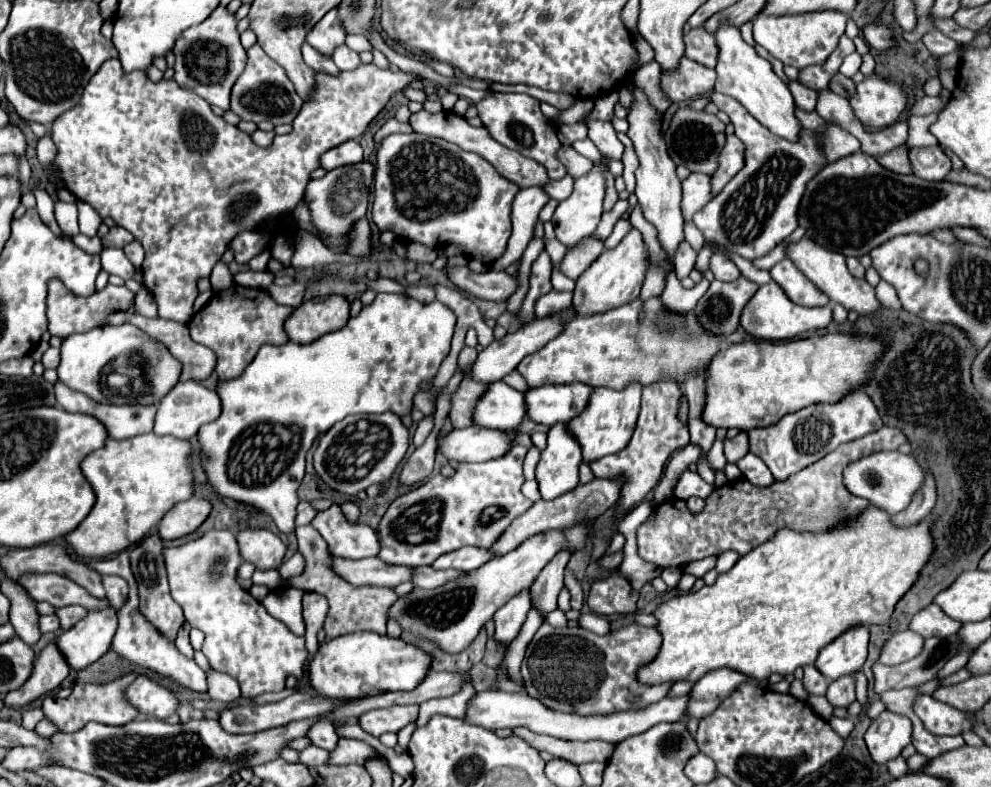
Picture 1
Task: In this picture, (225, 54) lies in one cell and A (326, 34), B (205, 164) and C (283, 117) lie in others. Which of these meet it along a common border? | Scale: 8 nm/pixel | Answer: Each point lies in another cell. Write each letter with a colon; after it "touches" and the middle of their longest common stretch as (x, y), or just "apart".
A: apart
B: touches (193, 92)
C: touches (236, 79)

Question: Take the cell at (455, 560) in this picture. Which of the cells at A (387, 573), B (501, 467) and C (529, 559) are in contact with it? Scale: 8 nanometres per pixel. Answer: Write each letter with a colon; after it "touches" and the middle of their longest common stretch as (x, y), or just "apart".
A: apart
B: touches (459, 549)
C: touches (480, 566)

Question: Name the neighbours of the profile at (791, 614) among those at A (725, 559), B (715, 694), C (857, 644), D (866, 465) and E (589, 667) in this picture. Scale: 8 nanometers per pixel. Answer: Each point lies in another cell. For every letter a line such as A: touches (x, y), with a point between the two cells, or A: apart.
A: touches (730, 568)
B: touches (725, 668)
C: touches (836, 637)
D: touches (880, 509)
E: touches (649, 661)

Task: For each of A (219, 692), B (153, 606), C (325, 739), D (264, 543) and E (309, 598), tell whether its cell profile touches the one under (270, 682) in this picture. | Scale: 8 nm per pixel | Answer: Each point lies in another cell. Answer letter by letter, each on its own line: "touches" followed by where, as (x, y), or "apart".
A: touches (231, 676)
B: touches (169, 587)
C: apart
D: touches (238, 547)
E: touches (305, 647)

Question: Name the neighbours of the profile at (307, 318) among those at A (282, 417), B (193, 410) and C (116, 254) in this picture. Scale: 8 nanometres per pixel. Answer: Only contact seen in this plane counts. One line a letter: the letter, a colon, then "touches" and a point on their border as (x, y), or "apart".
A: touches (320, 336)
B: apart
C: apart

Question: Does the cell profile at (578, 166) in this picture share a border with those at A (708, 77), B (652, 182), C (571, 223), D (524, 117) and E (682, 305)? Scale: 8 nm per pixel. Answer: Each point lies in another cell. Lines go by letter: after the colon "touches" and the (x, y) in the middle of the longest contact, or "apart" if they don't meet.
A: apart
B: apart
C: touches (587, 173)
D: touches (560, 159)
E: apart

